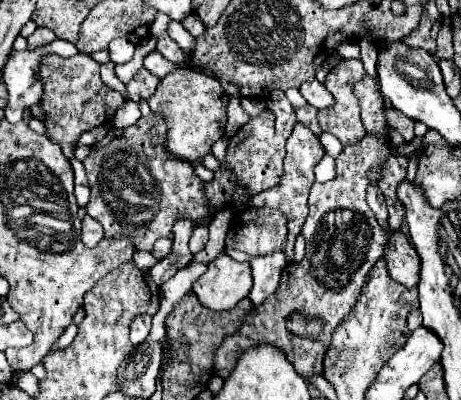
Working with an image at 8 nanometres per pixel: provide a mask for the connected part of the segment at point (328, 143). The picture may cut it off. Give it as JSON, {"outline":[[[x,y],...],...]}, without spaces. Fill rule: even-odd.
{"outline":[[[321,134],[319,136],[319,140],[321,140],[321,144],[323,144],[323,148],[325,148],[325,152],[329,154],[329,156],[337,156],[337,154],[341,154],[341,150],[343,150],[343,144],[337,140],[337,138],[333,138],[333,134]]]}

